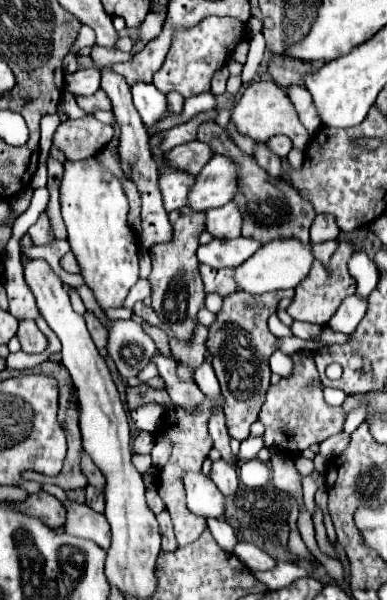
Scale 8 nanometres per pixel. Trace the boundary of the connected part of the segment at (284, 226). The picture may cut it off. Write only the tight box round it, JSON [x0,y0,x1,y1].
[199,123,315,243]

